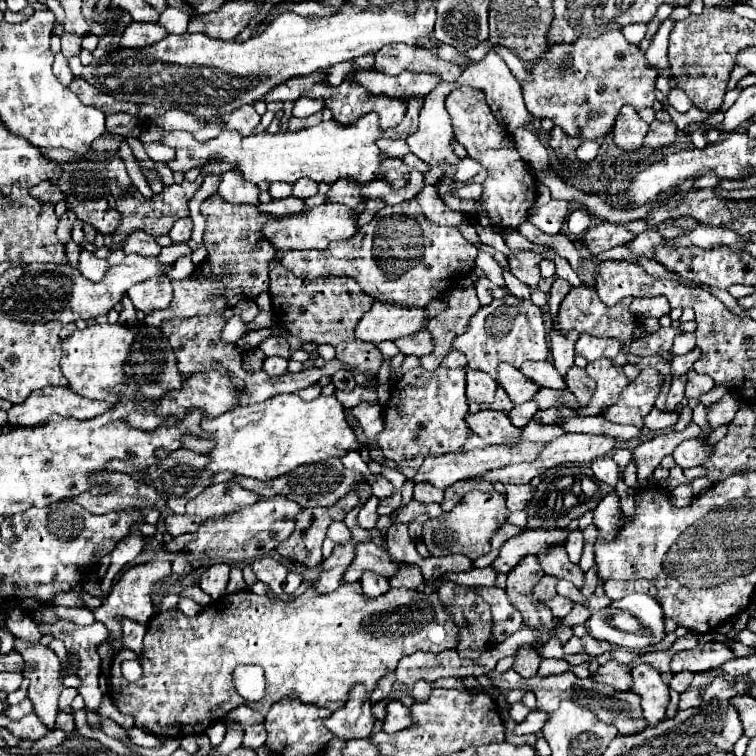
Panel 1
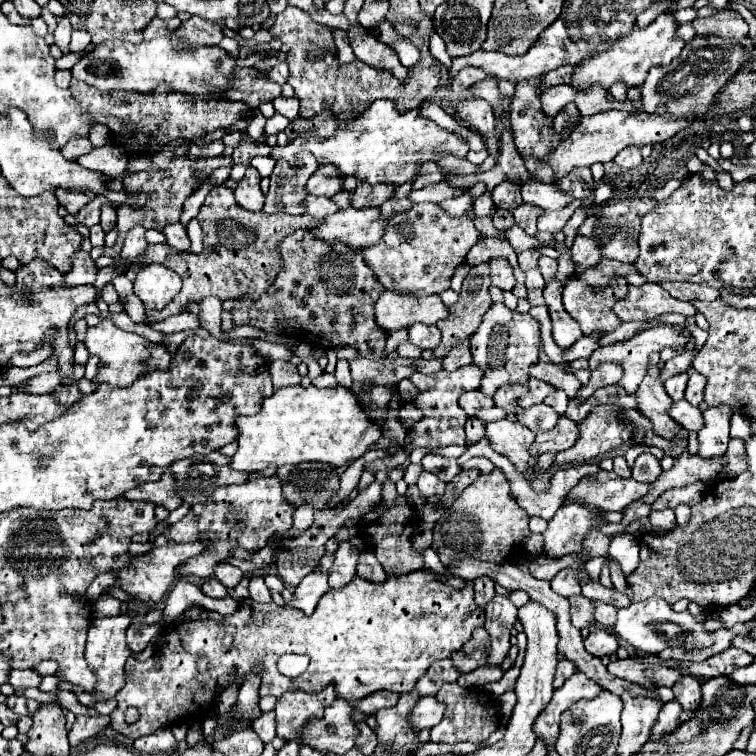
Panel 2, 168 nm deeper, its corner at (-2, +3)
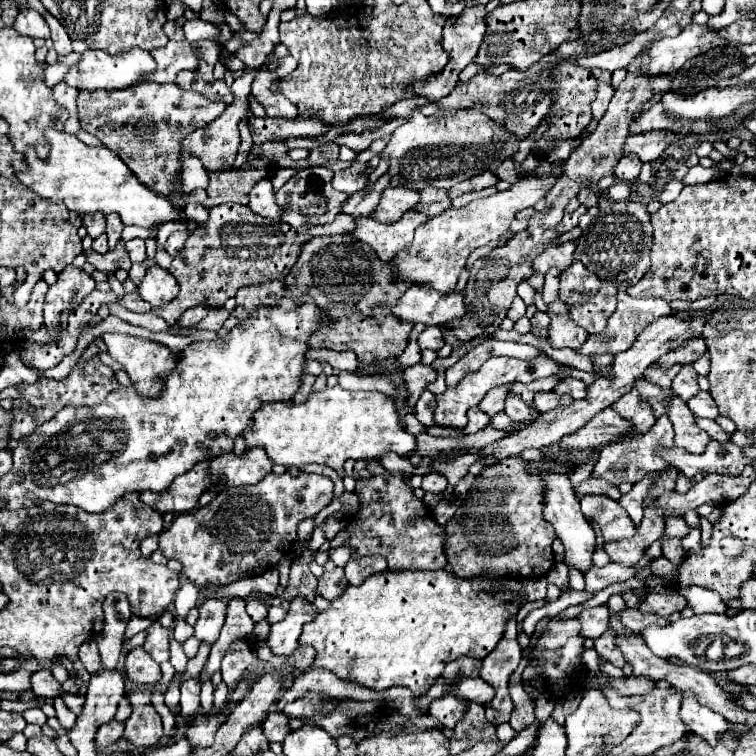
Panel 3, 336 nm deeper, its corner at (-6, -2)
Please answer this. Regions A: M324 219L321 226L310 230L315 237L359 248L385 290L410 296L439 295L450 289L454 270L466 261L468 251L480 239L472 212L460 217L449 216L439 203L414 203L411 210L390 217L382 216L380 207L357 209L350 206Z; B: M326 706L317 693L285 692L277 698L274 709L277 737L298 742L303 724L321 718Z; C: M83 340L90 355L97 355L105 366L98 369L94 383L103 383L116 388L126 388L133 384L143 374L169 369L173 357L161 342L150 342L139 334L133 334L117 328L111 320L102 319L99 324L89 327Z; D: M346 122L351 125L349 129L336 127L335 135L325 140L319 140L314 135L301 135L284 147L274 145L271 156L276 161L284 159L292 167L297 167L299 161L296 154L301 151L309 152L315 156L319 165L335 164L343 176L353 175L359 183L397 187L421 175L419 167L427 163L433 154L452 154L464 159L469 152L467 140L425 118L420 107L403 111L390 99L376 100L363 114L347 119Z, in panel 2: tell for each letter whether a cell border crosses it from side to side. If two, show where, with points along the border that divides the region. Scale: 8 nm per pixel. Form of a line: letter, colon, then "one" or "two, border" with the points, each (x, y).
A: two, border (389, 217), (387, 226), (380, 239), (372, 245), (359, 249)
B: one
C: one
D: one

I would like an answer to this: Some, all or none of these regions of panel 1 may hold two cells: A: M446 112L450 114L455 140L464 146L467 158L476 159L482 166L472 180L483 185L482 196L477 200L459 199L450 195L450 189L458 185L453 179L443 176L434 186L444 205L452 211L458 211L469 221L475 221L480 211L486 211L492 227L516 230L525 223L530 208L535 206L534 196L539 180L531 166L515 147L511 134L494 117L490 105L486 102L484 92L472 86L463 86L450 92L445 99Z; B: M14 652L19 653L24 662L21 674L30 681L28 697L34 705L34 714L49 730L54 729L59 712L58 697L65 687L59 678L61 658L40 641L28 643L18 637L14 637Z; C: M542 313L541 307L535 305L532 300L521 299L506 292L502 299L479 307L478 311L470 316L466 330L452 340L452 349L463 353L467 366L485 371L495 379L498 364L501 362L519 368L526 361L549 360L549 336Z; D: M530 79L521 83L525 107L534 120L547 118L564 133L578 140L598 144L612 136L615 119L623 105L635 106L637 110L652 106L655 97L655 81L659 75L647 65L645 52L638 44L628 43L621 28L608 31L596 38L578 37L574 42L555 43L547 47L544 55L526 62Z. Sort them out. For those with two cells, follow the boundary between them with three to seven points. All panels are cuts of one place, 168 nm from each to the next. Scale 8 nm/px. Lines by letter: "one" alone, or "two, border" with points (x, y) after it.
A: one
B: one
C: one
D: one

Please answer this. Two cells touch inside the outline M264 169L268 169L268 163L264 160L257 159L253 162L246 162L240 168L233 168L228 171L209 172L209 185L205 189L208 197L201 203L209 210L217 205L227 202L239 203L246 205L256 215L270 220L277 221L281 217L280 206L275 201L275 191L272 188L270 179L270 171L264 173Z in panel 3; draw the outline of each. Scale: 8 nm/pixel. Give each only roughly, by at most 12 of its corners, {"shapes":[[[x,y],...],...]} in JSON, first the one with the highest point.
{"shapes":[[[257,159],[209,172],[209,210],[227,202],[247,206],[254,184],[270,177]],[[270,177],[255,183],[247,206],[260,217],[277,221]]]}

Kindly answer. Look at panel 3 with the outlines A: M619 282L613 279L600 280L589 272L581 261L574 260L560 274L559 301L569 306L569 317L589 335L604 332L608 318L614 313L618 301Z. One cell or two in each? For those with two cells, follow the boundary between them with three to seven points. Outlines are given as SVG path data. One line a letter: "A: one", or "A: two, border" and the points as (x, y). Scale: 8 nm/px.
A: two, border (601, 280), (600, 286), (595, 292), (578, 303), (569, 306)

